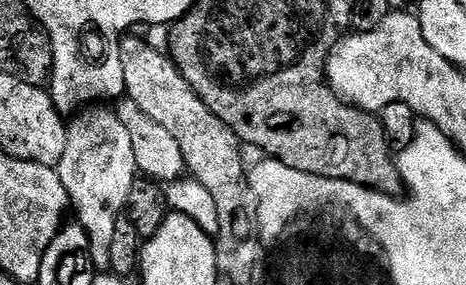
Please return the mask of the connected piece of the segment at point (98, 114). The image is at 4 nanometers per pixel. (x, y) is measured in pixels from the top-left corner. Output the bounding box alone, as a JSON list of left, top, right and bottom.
[58,105,138,269]

